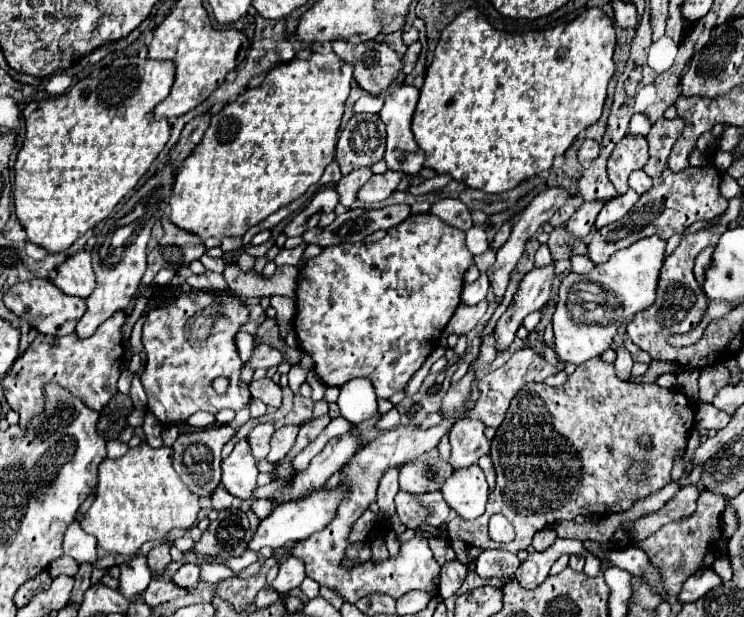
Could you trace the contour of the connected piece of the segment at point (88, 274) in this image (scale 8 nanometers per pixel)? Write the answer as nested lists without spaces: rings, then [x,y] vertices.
[[[79,250],[71,258],[67,258],[57,268],[57,278],[53,280],[53,284],[69,296],[87,298],[97,286],[95,270],[91,266],[91,254],[85,250]]]

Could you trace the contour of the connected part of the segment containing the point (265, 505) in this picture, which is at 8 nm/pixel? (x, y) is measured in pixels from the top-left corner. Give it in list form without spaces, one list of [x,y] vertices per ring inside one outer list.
[[[263,498],[263,500],[253,500],[253,504],[251,504],[251,508],[253,508],[253,512],[259,516],[259,520],[263,520],[275,506],[273,506],[273,502],[271,500],[267,500],[267,498]]]

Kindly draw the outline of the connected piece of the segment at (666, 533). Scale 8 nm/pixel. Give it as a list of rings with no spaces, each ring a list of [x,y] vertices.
[[[703,490],[699,500],[697,500],[697,510],[695,514],[681,518],[677,522],[665,524],[661,526],[655,534],[647,536],[645,540],[639,542],[631,542],[631,546],[643,550],[649,558],[649,562],[659,570],[661,574],[661,584],[667,592],[667,596],[675,596],[681,592],[681,586],[685,584],[685,580],[695,574],[701,568],[711,568],[713,560],[715,560],[715,546],[721,538],[721,530],[719,530],[719,518],[721,512],[727,504],[727,498],[721,494],[715,494],[711,490]]]

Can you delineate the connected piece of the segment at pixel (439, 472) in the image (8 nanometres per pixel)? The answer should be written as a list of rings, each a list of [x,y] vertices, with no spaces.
[[[435,462],[435,464],[407,464],[401,468],[399,484],[401,490],[411,494],[423,494],[431,490],[441,490],[443,482],[453,474],[453,466],[449,462]]]

